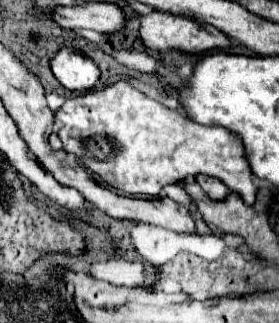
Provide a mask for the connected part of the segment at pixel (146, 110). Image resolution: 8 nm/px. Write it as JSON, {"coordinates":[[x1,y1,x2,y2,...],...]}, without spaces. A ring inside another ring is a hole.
{"coordinates":[[124,80,104,90,90,90,66,100,56,112,56,118,62,122,58,136,64,150,76,154,82,166,126,196,156,198,166,184,178,184,206,174,236,190,246,204,254,204,258,186,252,180,242,142,232,132,216,126,200,126,188,116,148,98]]}

